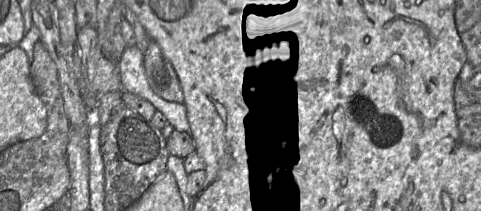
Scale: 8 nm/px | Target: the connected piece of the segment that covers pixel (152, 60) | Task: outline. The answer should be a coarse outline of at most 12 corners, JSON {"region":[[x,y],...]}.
{"region":[[153,40],[143,53],[149,86],[184,104],[176,71]]}

